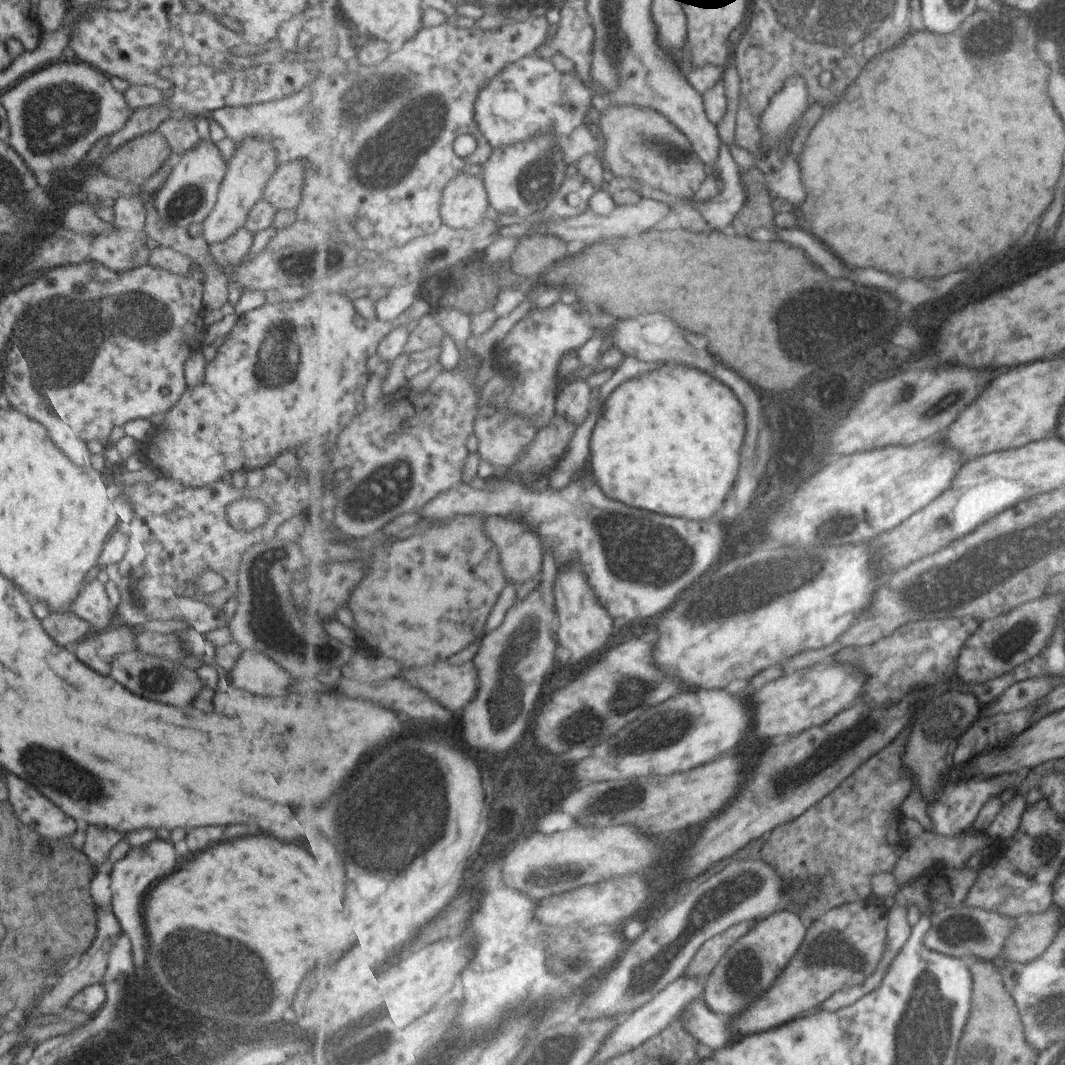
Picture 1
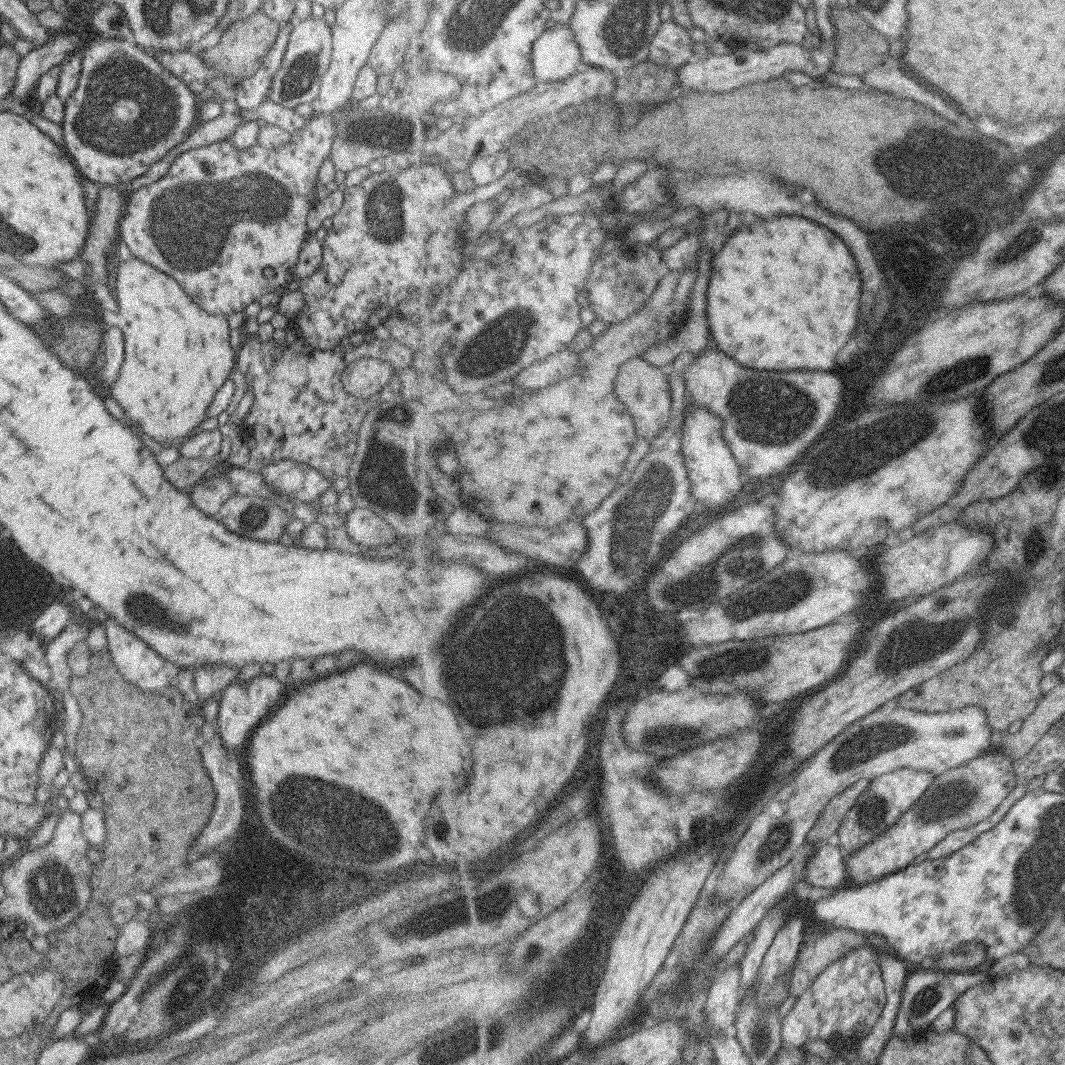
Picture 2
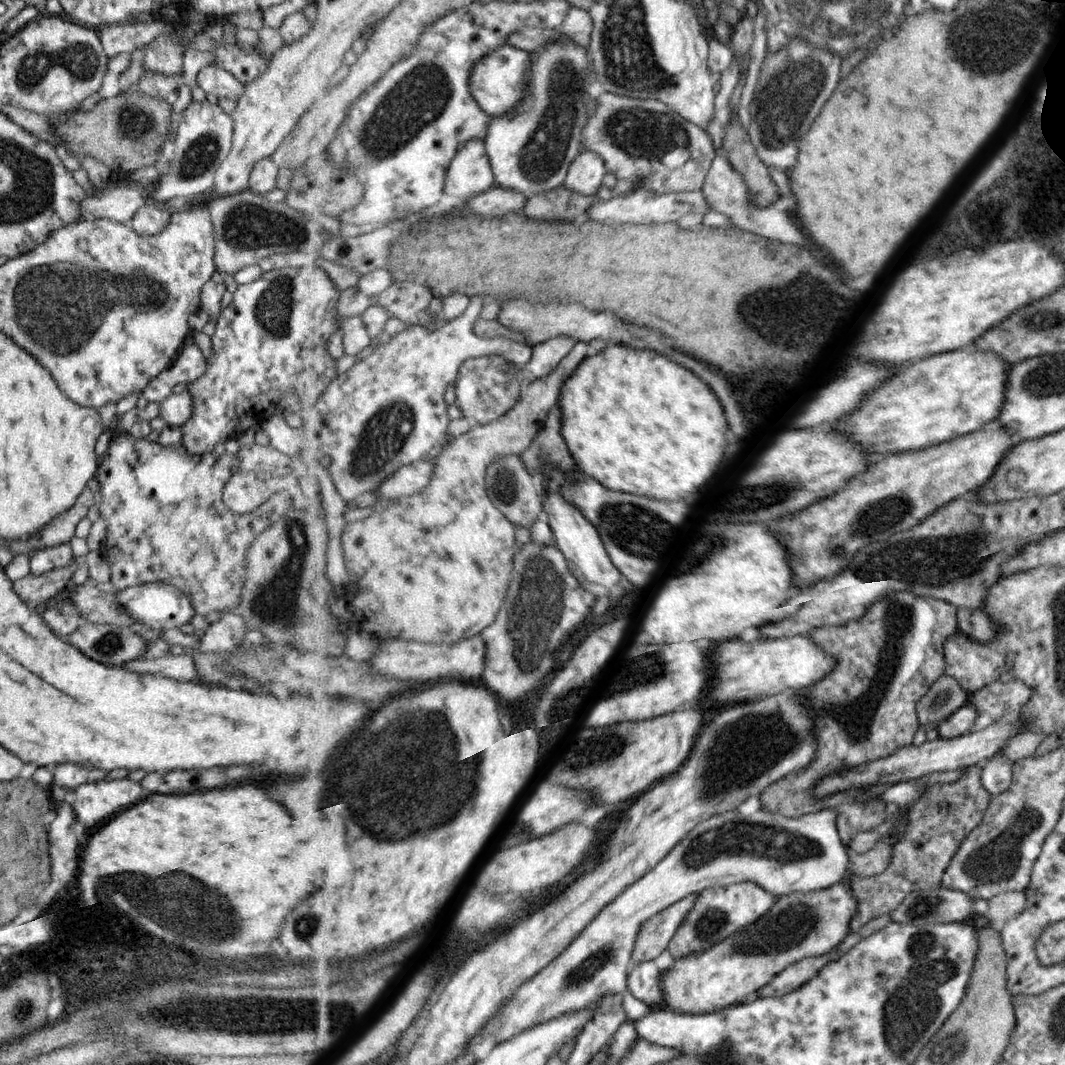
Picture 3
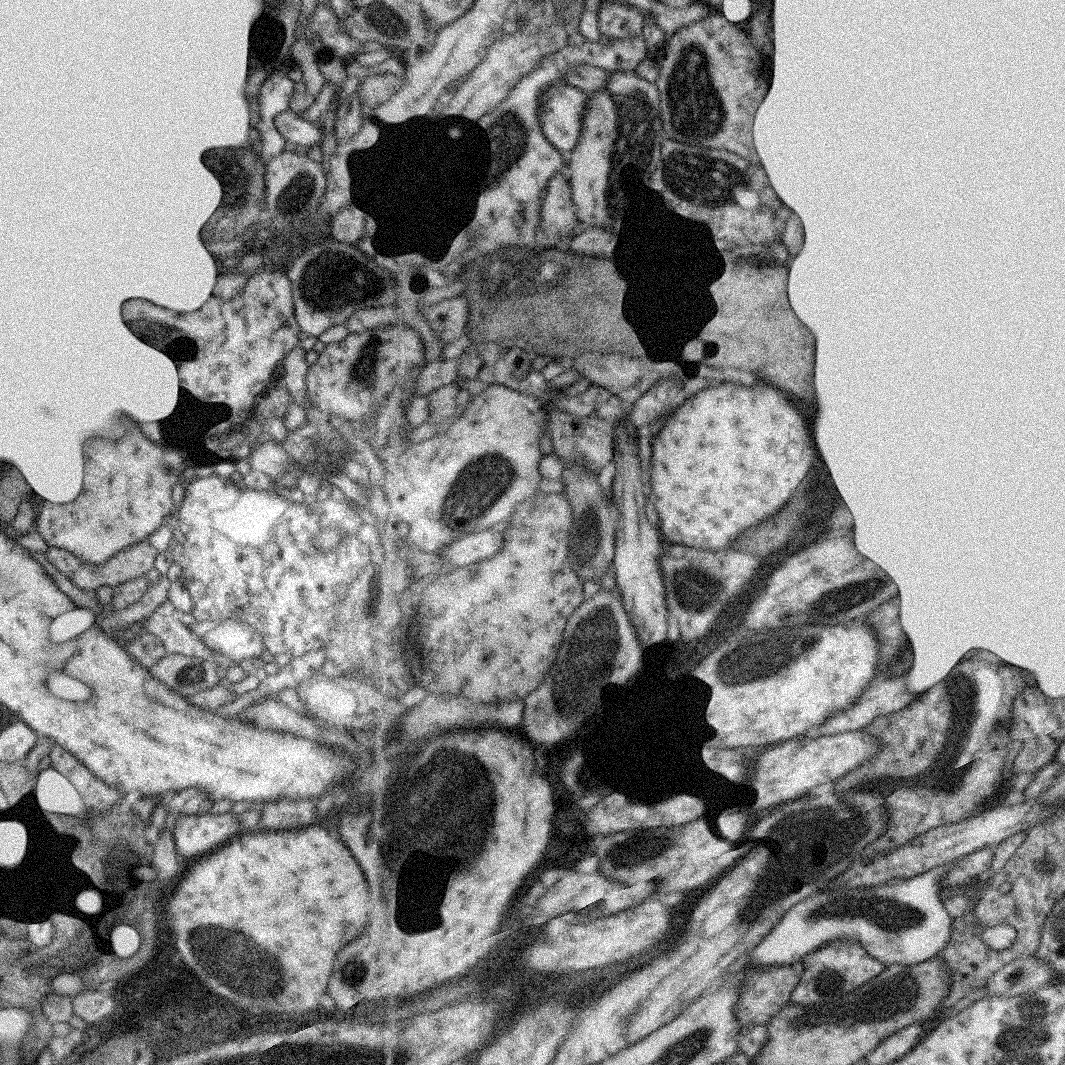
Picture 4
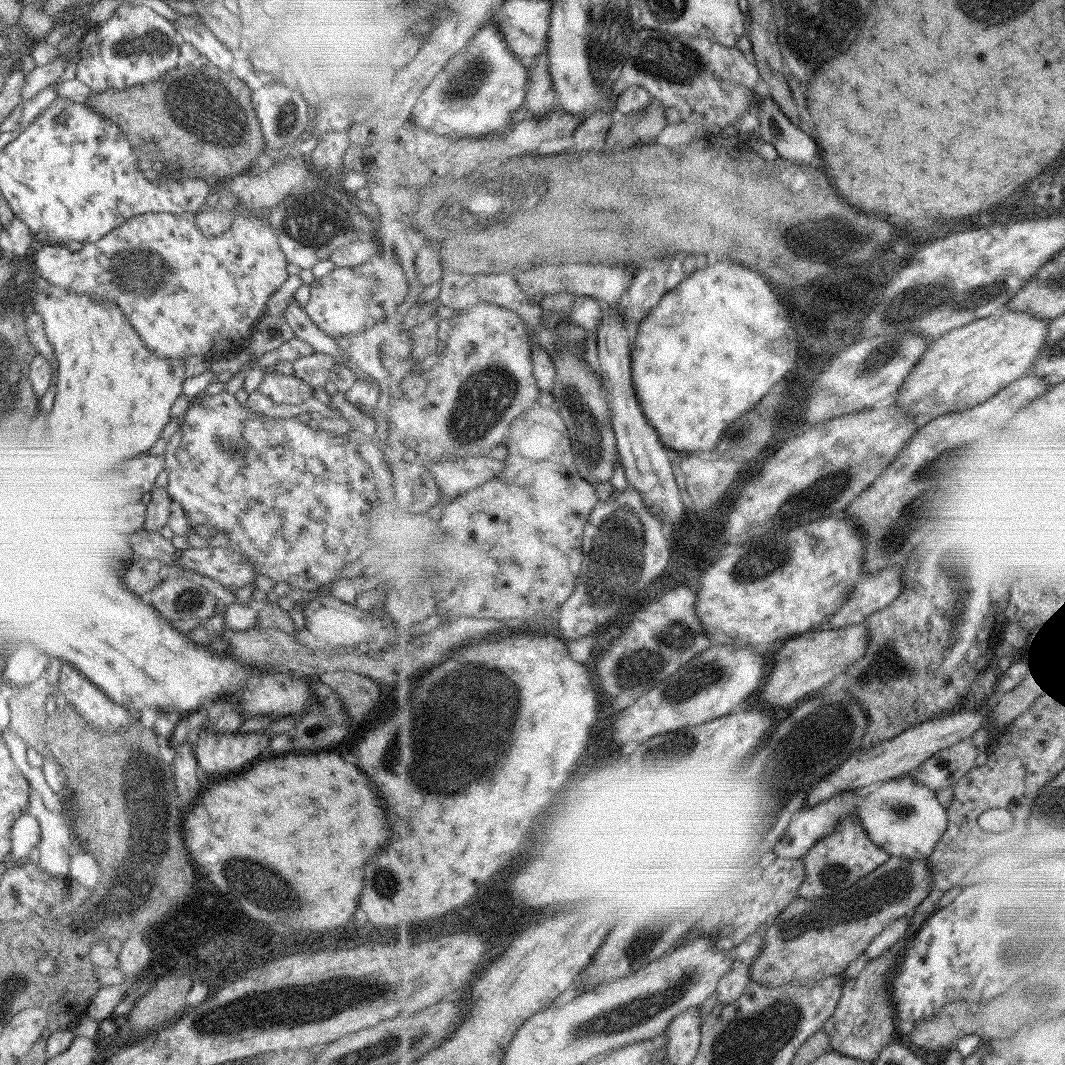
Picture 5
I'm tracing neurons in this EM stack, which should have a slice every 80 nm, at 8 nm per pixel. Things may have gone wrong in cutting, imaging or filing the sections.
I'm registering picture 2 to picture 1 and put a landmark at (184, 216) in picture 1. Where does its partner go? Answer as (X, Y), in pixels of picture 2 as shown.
(293, 97)

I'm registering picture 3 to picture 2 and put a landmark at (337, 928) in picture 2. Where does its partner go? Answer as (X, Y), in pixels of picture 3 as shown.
(167, 1001)

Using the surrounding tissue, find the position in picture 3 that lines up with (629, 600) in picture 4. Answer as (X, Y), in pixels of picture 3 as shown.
(561, 536)

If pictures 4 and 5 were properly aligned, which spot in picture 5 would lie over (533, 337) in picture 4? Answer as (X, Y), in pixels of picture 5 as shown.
(520, 258)

